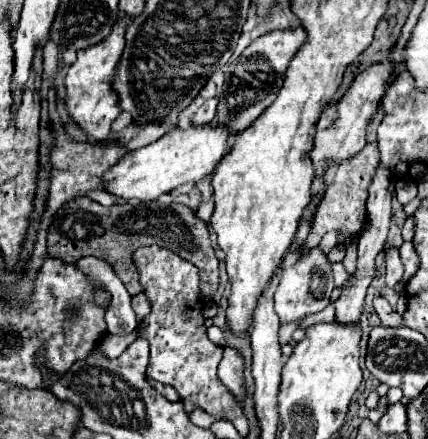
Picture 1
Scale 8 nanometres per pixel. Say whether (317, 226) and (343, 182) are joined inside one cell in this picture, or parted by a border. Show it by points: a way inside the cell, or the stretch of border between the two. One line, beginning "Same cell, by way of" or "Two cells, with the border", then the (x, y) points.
Same cell, by way of (327, 204)

